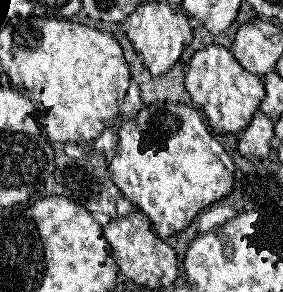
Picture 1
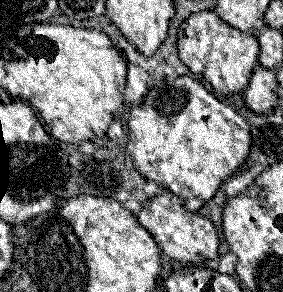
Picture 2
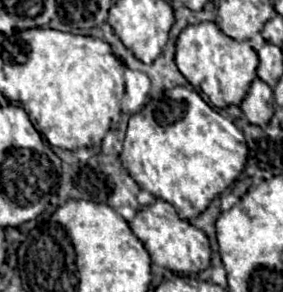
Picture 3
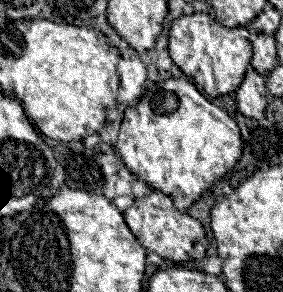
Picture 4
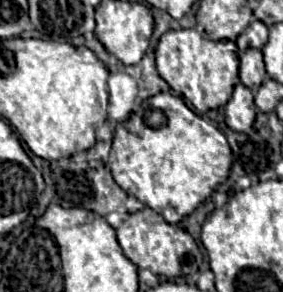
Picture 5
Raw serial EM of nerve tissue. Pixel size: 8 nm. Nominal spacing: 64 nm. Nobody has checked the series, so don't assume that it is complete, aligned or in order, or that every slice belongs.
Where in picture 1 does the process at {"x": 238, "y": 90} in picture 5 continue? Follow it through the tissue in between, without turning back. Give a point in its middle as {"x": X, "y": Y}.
{"x": 254, "y": 144}

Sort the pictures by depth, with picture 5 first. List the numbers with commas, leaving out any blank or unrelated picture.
5, 4, 3, 2, 1

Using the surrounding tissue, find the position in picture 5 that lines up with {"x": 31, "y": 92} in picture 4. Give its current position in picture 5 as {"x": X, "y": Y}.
{"x": 21, "y": 111}

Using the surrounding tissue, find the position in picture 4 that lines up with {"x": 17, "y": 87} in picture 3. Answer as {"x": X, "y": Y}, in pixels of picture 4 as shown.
{"x": 12, "y": 79}

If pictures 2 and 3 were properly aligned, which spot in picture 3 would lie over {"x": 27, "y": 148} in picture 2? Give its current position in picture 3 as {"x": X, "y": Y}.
{"x": 23, "y": 152}

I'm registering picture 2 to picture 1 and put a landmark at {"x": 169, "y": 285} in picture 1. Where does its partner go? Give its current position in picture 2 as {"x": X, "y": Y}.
{"x": 214, "y": 256}

